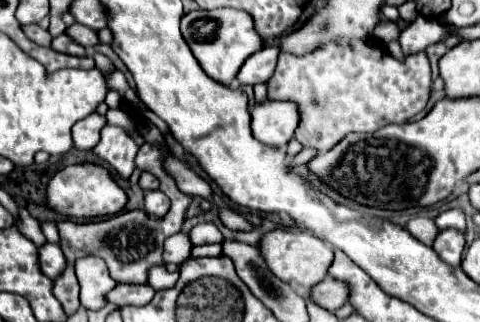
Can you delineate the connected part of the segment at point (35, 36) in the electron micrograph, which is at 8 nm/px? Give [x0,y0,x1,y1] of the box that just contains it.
[21,25,51,47]

